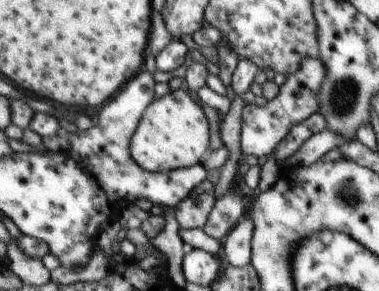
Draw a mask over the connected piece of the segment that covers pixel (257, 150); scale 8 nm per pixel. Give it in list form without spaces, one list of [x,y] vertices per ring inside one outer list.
[[[305,58],[299,70],[288,74],[284,83],[278,86],[274,98],[266,100],[261,107],[247,101],[241,111],[239,131],[239,146],[244,155],[254,155],[258,159],[274,155],[274,150],[289,135],[292,127],[319,111],[319,92],[326,75],[327,69],[320,58]]]

